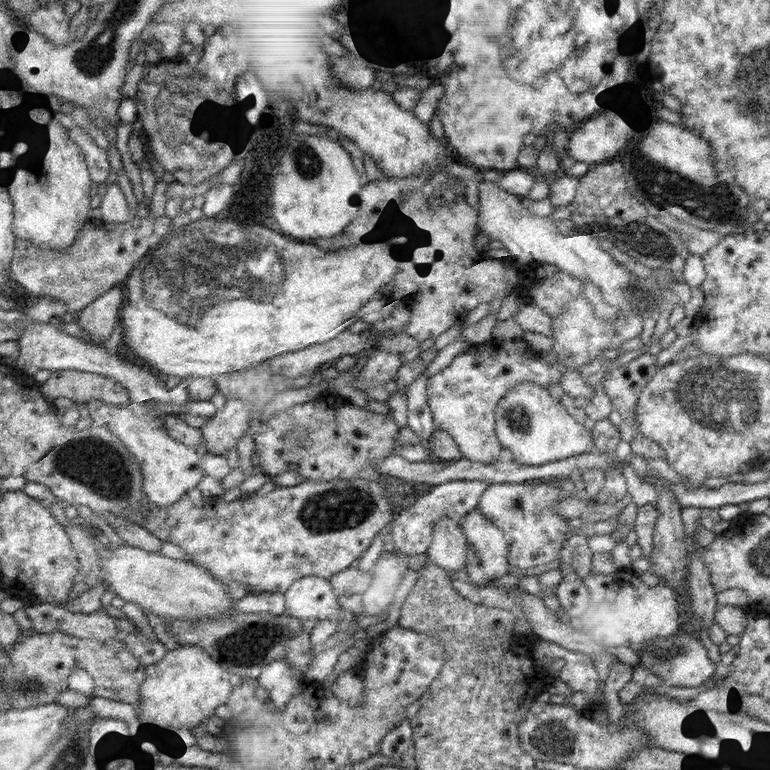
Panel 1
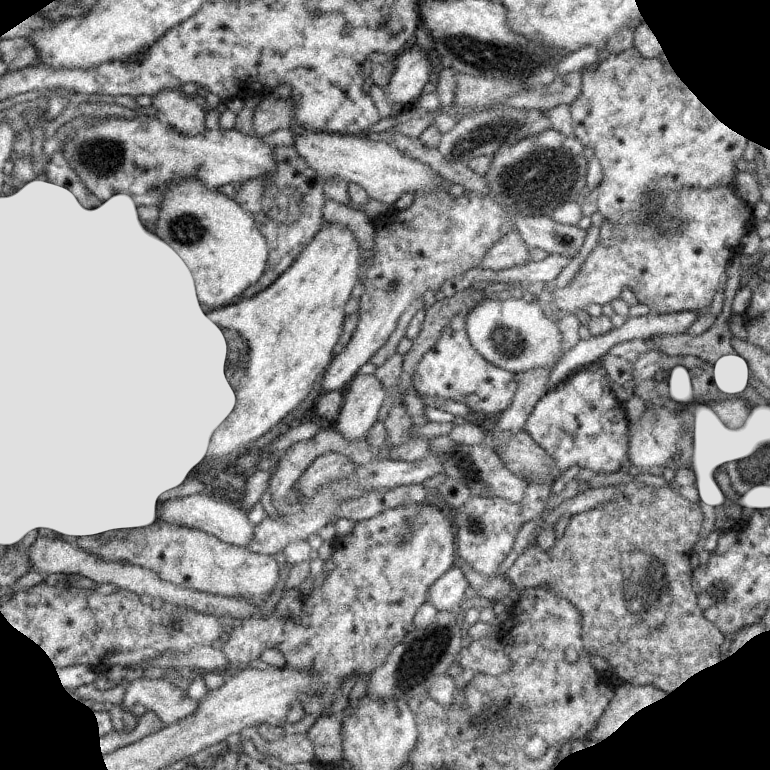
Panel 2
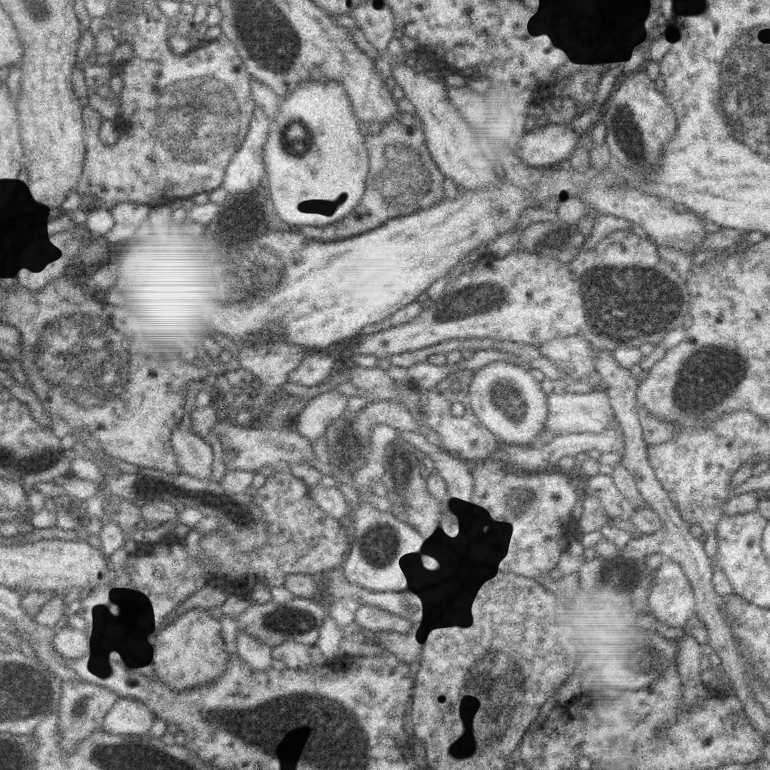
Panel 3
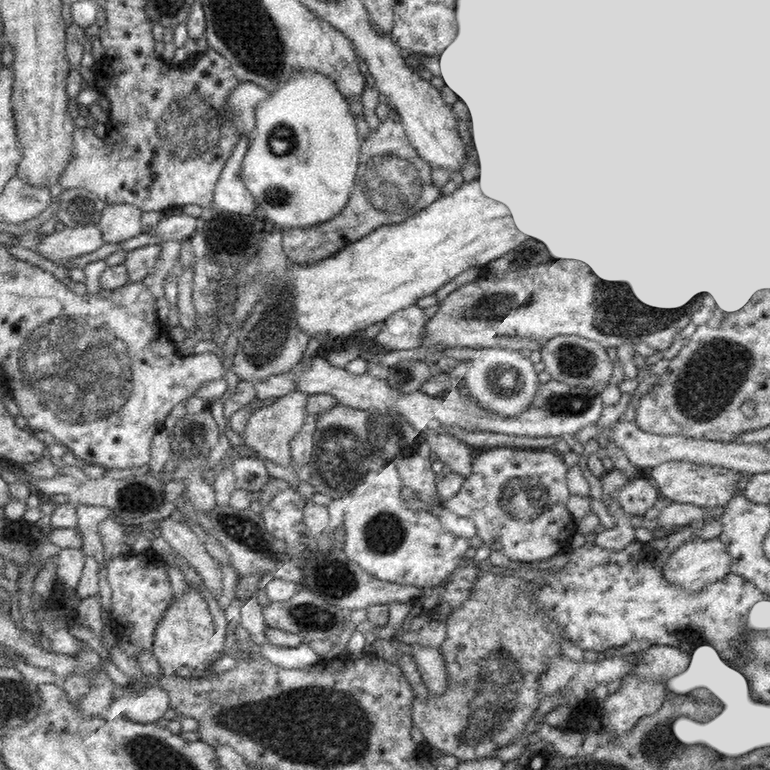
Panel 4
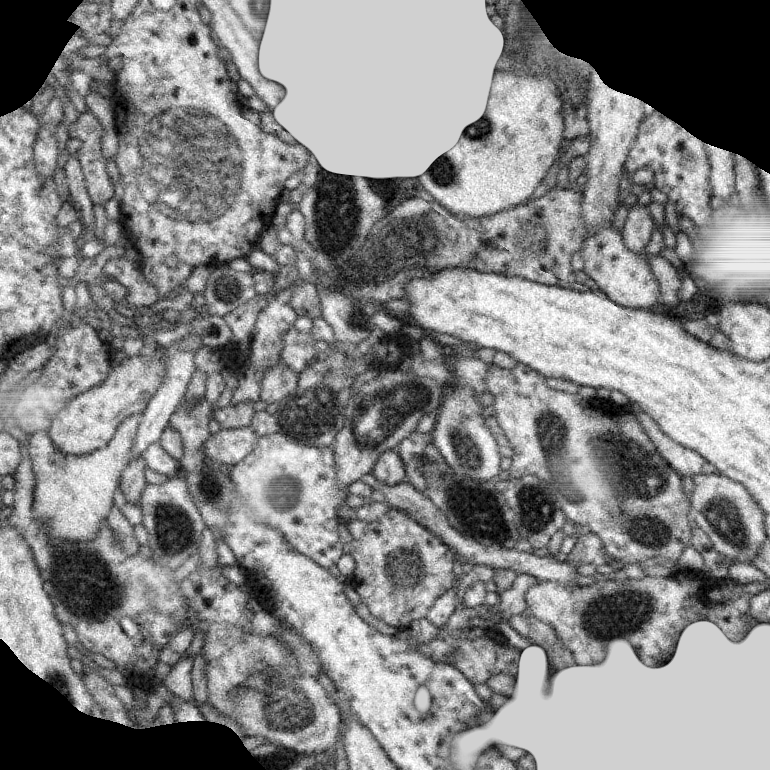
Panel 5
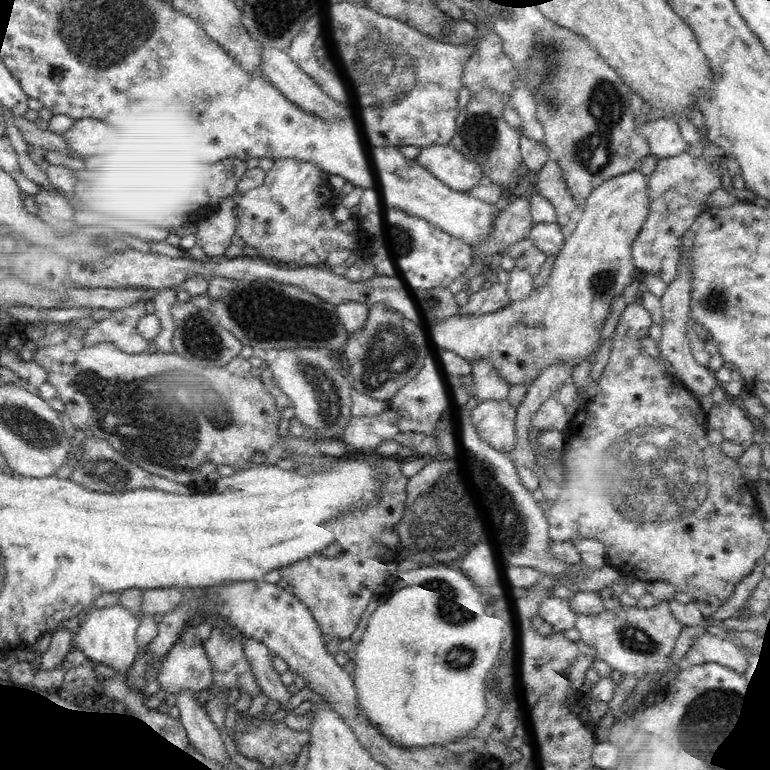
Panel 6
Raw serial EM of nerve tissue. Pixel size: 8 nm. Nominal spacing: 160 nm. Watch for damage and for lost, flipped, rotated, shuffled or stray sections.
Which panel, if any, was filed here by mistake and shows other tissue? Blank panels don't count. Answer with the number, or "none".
none

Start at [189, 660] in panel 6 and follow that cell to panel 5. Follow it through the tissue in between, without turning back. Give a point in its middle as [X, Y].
[668, 141]

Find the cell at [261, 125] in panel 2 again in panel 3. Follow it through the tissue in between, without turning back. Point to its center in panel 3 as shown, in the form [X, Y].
[473, 106]

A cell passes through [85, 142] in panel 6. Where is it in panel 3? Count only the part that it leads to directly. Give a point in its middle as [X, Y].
[671, 600]

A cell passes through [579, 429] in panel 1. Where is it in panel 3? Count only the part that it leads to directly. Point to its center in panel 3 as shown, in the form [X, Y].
[510, 403]

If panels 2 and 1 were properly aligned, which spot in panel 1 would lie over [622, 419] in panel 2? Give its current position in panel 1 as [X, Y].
[571, 542]

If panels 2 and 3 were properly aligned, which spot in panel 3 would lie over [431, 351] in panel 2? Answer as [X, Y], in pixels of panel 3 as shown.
[442, 382]

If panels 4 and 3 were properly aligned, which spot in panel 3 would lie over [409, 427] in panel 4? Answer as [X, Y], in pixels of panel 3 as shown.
[416, 420]

